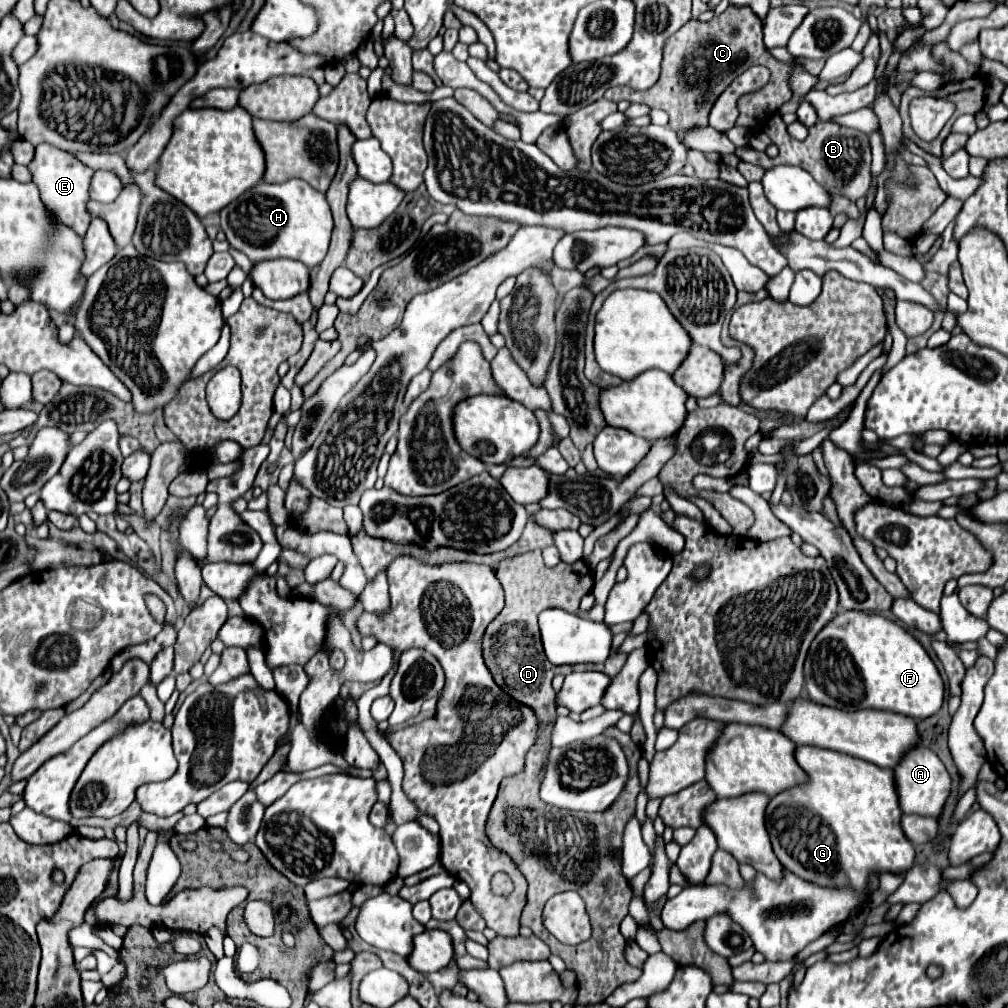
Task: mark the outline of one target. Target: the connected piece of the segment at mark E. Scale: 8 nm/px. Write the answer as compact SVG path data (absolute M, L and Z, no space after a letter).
M38 144L34 160L28 164L32 172L34 184L40 188L40 196L48 208L58 216L58 220L64 220L64 224L70 224L76 232L82 232L82 236L88 230L90 224L90 214L86 212L86 202L88 198L88 186L92 178L92 168L80 162L74 154L60 150L52 144Z

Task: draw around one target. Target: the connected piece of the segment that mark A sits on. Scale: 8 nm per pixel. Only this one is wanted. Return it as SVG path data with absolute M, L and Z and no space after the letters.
M920 744L894 768L894 772L896 772L896 786L898 786L902 812L918 814L918 816L932 816L938 820L944 812L944 804L952 790L952 776L948 774L942 760L932 750Z

